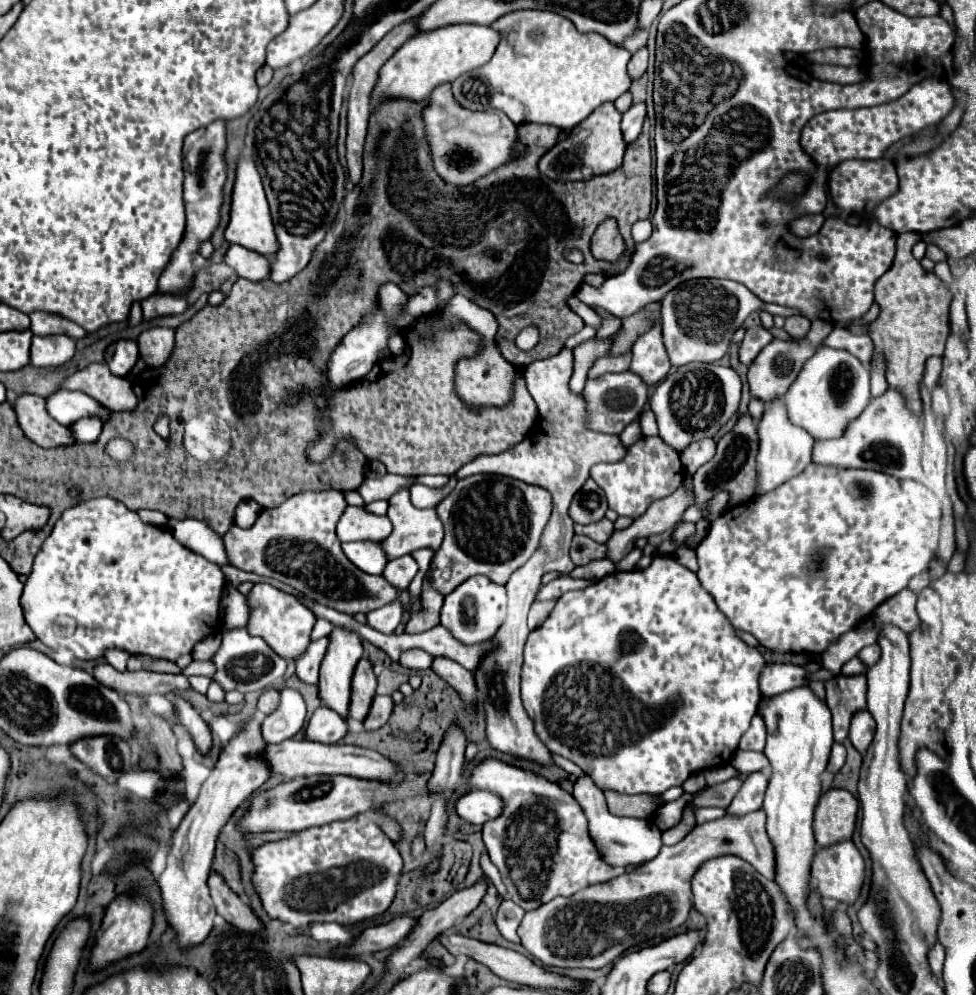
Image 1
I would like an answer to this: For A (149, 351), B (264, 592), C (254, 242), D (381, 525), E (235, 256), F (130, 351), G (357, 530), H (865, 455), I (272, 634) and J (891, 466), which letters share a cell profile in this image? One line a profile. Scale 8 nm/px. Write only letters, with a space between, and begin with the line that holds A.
A
B I
C
D G
E
F
H J

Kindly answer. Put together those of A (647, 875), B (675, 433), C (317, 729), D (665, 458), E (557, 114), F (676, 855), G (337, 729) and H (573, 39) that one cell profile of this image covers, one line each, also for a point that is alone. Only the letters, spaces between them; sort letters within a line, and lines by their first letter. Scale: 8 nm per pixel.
A F
B
C G
D
E H

